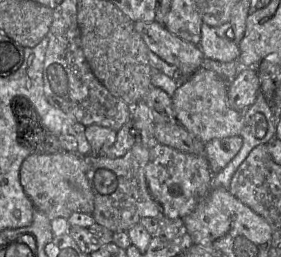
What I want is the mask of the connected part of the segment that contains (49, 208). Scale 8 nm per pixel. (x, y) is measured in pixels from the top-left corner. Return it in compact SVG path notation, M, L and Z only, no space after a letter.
M78 153L31 154L22 162L20 182L34 208L50 220L68 220L74 213L91 215L94 211L94 195L87 179L84 157Z

